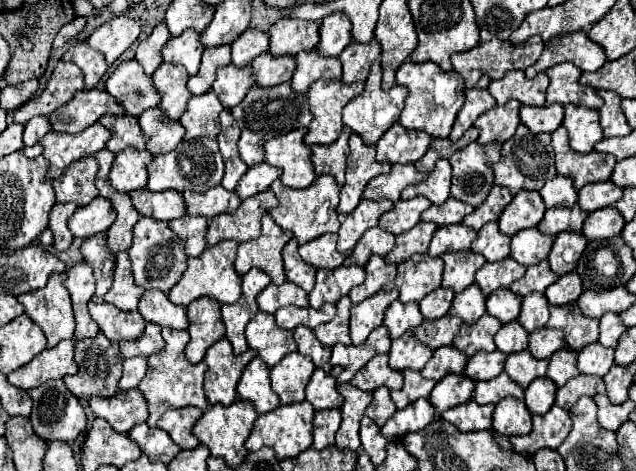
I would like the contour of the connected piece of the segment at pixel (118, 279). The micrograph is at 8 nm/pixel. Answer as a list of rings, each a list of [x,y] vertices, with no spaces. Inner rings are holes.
[[[118,252],[112,288],[102,298],[94,296],[92,300],[114,304],[120,310],[136,310],[142,294],[144,294],[144,290],[140,286],[136,286],[134,278],[132,278],[132,266],[128,260],[128,252]]]

